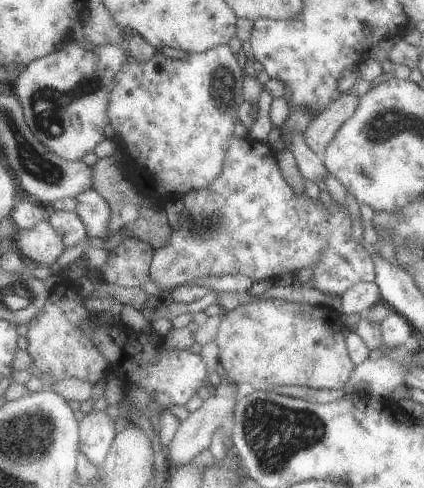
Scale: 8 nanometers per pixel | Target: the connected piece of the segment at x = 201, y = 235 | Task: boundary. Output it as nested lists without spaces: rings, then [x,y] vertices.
[[[233,136],[218,178],[209,187],[189,191],[181,199],[185,205],[183,228],[172,231],[168,243],[156,250],[148,274],[149,280],[162,288],[166,295],[196,277],[243,274],[256,282],[262,279],[274,282],[281,274],[307,268],[313,262],[309,286],[325,294],[341,296],[355,283],[370,283],[375,278],[371,255],[362,243],[352,239],[353,222],[349,214],[337,207],[325,208],[321,201],[313,202],[306,194],[298,195],[283,178],[275,151],[267,143]]]

